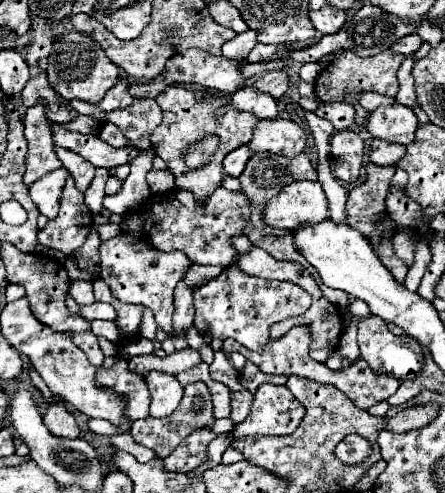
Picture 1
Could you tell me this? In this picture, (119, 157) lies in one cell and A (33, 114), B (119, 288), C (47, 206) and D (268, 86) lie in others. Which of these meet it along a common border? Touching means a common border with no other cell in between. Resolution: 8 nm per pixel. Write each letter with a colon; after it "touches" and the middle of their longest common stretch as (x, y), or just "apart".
A: touches (51, 135)
B: apart
C: apart
D: apart

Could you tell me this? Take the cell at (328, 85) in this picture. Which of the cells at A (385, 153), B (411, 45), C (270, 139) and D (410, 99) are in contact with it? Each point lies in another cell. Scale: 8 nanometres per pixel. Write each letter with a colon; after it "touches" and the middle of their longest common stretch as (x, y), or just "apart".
A: apart
B: touches (397, 52)
C: apart
D: touches (397, 77)

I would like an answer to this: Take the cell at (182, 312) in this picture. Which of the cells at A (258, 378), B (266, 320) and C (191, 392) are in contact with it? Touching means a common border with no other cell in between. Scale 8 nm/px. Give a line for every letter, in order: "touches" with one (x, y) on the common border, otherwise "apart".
A: apart
B: touches (193, 307)
C: apart

